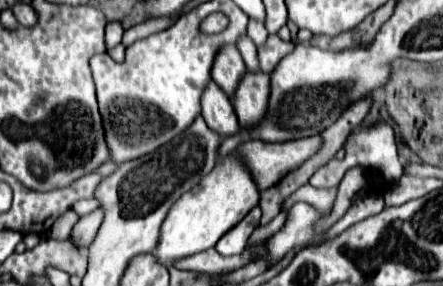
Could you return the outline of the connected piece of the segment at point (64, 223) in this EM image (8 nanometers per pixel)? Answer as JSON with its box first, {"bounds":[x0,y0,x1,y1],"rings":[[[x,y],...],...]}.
{"bounds":[50,209,78,239],"rings":[[[70,209],[70,211],[66,211],[60,219],[56,219],[54,221],[54,225],[52,225],[52,229],[50,229],[50,237],[52,239],[70,239],[70,233],[72,233],[72,227],[74,227],[74,223],[78,221],[78,215]]]}

